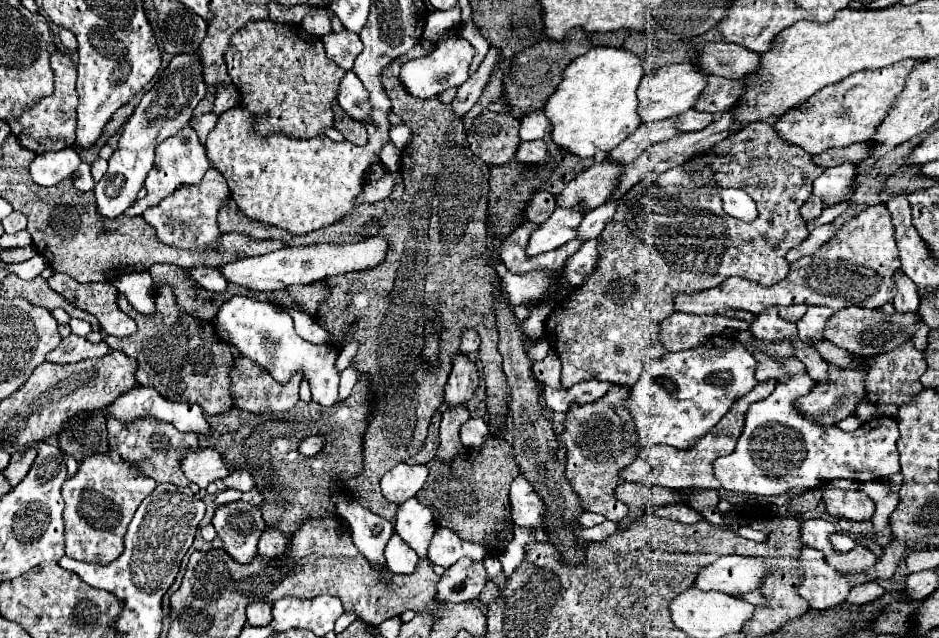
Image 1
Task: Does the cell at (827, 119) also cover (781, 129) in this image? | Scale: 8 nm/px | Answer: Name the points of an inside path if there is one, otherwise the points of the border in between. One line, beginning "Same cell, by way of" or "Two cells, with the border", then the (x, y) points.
Same cell, by way of (826, 128), (796, 130)

